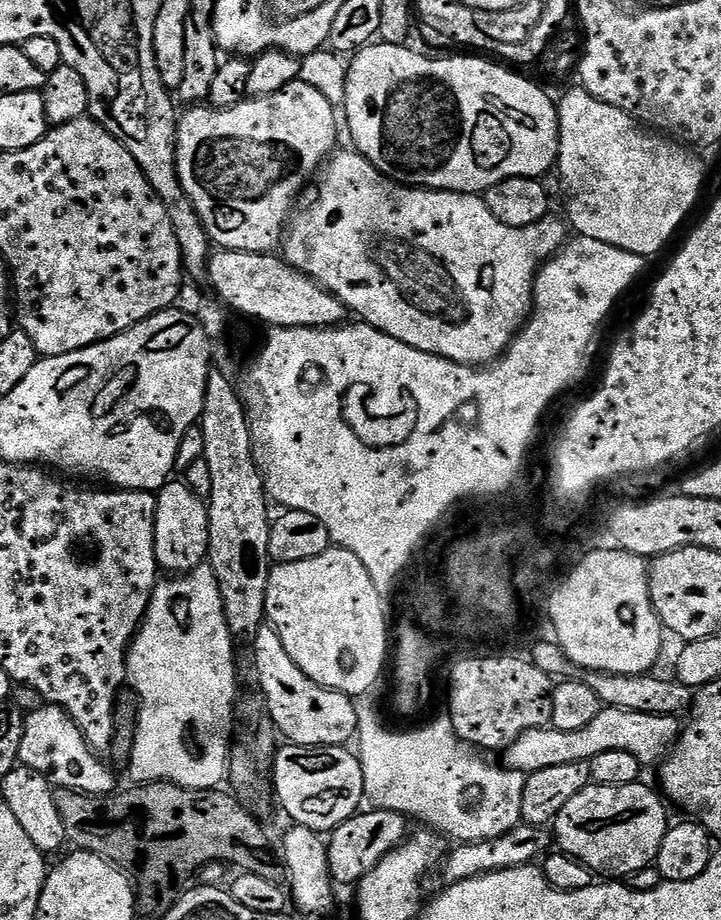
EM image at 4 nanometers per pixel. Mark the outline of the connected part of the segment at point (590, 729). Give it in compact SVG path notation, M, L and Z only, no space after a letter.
M601 707L598 718L594 722L582 726L582 730L563 732L554 727L535 728L522 738L518 738L511 746L503 749L503 763L508 768L522 773L546 770L546 766L566 766L567 764L587 764L589 760L598 758L598 754L606 754L606 750L626 750L638 758L642 766L659 765L676 747L680 739L682 724L676 716L655 716L654 714L638 714L634 710L618 710Z

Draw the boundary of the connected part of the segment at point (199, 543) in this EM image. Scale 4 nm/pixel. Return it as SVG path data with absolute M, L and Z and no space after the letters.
M169 482L156 496L156 563L168 574L187 574L201 567L208 558L208 506L190 490L187 483Z

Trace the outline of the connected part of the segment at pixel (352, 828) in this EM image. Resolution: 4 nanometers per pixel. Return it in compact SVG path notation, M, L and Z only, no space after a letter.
M386 809L361 810L332 829L328 840L328 857L330 858L330 874L337 885L359 885L366 874L372 870L392 851L405 843L405 817Z

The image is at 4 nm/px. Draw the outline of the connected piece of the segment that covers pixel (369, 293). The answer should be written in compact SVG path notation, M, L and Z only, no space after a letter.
M355 150L337 151L325 163L319 173L319 180L320 193L317 194L316 200L310 201L304 209L301 207L291 217L290 227L282 244L283 259L334 293L348 308L349 313L356 315L357 312L360 315L357 317L371 328L382 330L390 338L398 338L398 342L406 346L414 346L414 350L422 350L426 354L441 356L459 364L483 366L500 359L508 351L512 341L528 323L528 317L532 314L537 274L564 247L570 236L569 225L563 219L560 221L545 218L534 222L534 226L515 228L506 226L500 220L486 218L486 205L479 195L466 192L438 192L435 188L414 188L407 184L398 184L388 176L383 176L366 157Z

